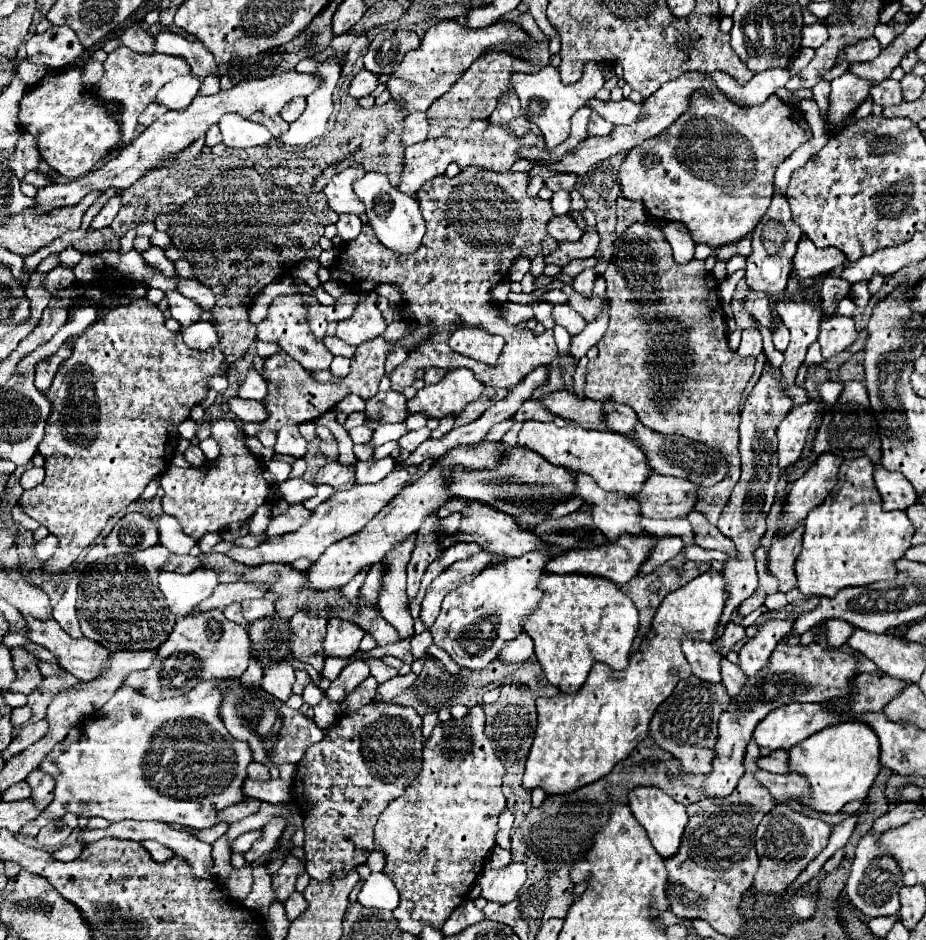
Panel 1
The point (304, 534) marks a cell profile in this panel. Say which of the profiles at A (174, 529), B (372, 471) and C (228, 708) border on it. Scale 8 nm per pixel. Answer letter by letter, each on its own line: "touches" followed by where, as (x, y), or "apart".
A: apart
B: touches (379, 480)
C: apart

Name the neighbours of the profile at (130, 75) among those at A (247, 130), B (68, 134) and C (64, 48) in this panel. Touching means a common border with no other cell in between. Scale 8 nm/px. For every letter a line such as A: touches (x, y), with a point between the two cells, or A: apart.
A: apart
B: touches (119, 131)
C: apart

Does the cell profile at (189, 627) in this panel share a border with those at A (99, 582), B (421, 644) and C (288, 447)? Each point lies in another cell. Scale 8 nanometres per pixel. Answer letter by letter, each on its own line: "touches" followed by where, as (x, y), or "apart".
A: touches (170, 633)
B: apart
C: apart

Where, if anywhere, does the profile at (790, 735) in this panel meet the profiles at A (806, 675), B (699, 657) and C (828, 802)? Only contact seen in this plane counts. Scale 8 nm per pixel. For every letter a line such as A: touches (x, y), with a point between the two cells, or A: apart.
A: touches (777, 708)
B: apart
C: touches (818, 731)

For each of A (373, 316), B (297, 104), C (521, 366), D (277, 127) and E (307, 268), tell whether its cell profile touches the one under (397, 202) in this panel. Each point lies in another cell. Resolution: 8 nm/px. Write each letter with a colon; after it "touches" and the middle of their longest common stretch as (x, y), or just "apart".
A: apart
B: apart
C: touches (394, 249)
D: apart
E: apart

